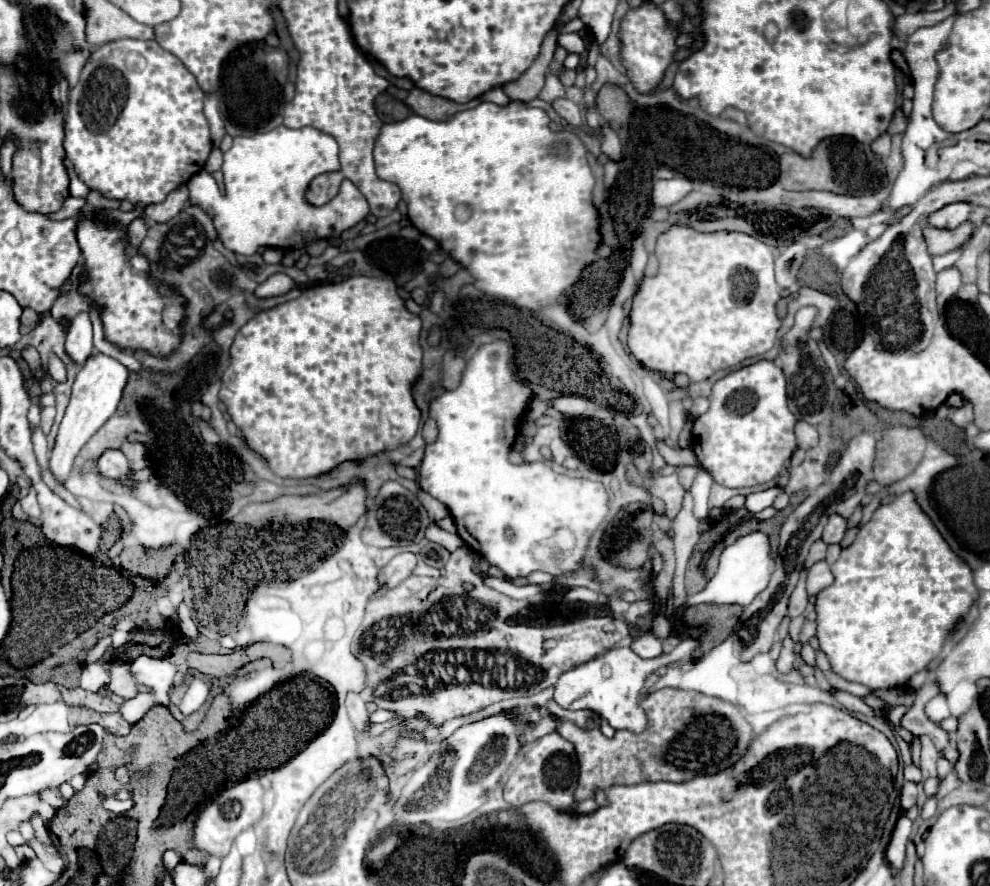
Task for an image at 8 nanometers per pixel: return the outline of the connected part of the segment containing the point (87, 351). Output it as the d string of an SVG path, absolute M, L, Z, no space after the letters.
M80 312L66 334L66 352L76 364L84 364L94 354L92 344L92 322L88 312Z

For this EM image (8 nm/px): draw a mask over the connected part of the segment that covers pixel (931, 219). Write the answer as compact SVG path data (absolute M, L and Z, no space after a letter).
M968 202L948 204L948 206L940 208L938 212L934 212L932 216L928 216L928 226L934 226L934 228L956 228L962 222L968 220L970 208L972 206Z

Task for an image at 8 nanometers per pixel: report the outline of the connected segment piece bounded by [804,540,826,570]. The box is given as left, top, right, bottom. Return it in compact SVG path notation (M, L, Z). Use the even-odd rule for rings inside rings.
M822 540L814 542L812 548L810 548L810 552L808 552L808 558L806 558L806 562L804 562L804 570L808 570L812 564L824 560L824 556L826 556L826 544L824 544Z

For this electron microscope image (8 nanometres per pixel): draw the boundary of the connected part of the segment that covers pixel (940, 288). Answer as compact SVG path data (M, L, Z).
M950 266L950 268L944 268L942 272L938 272L938 276L936 276L938 304L944 304L946 300L950 300L958 292L960 284L962 284L962 278L960 278L960 270L956 266Z

